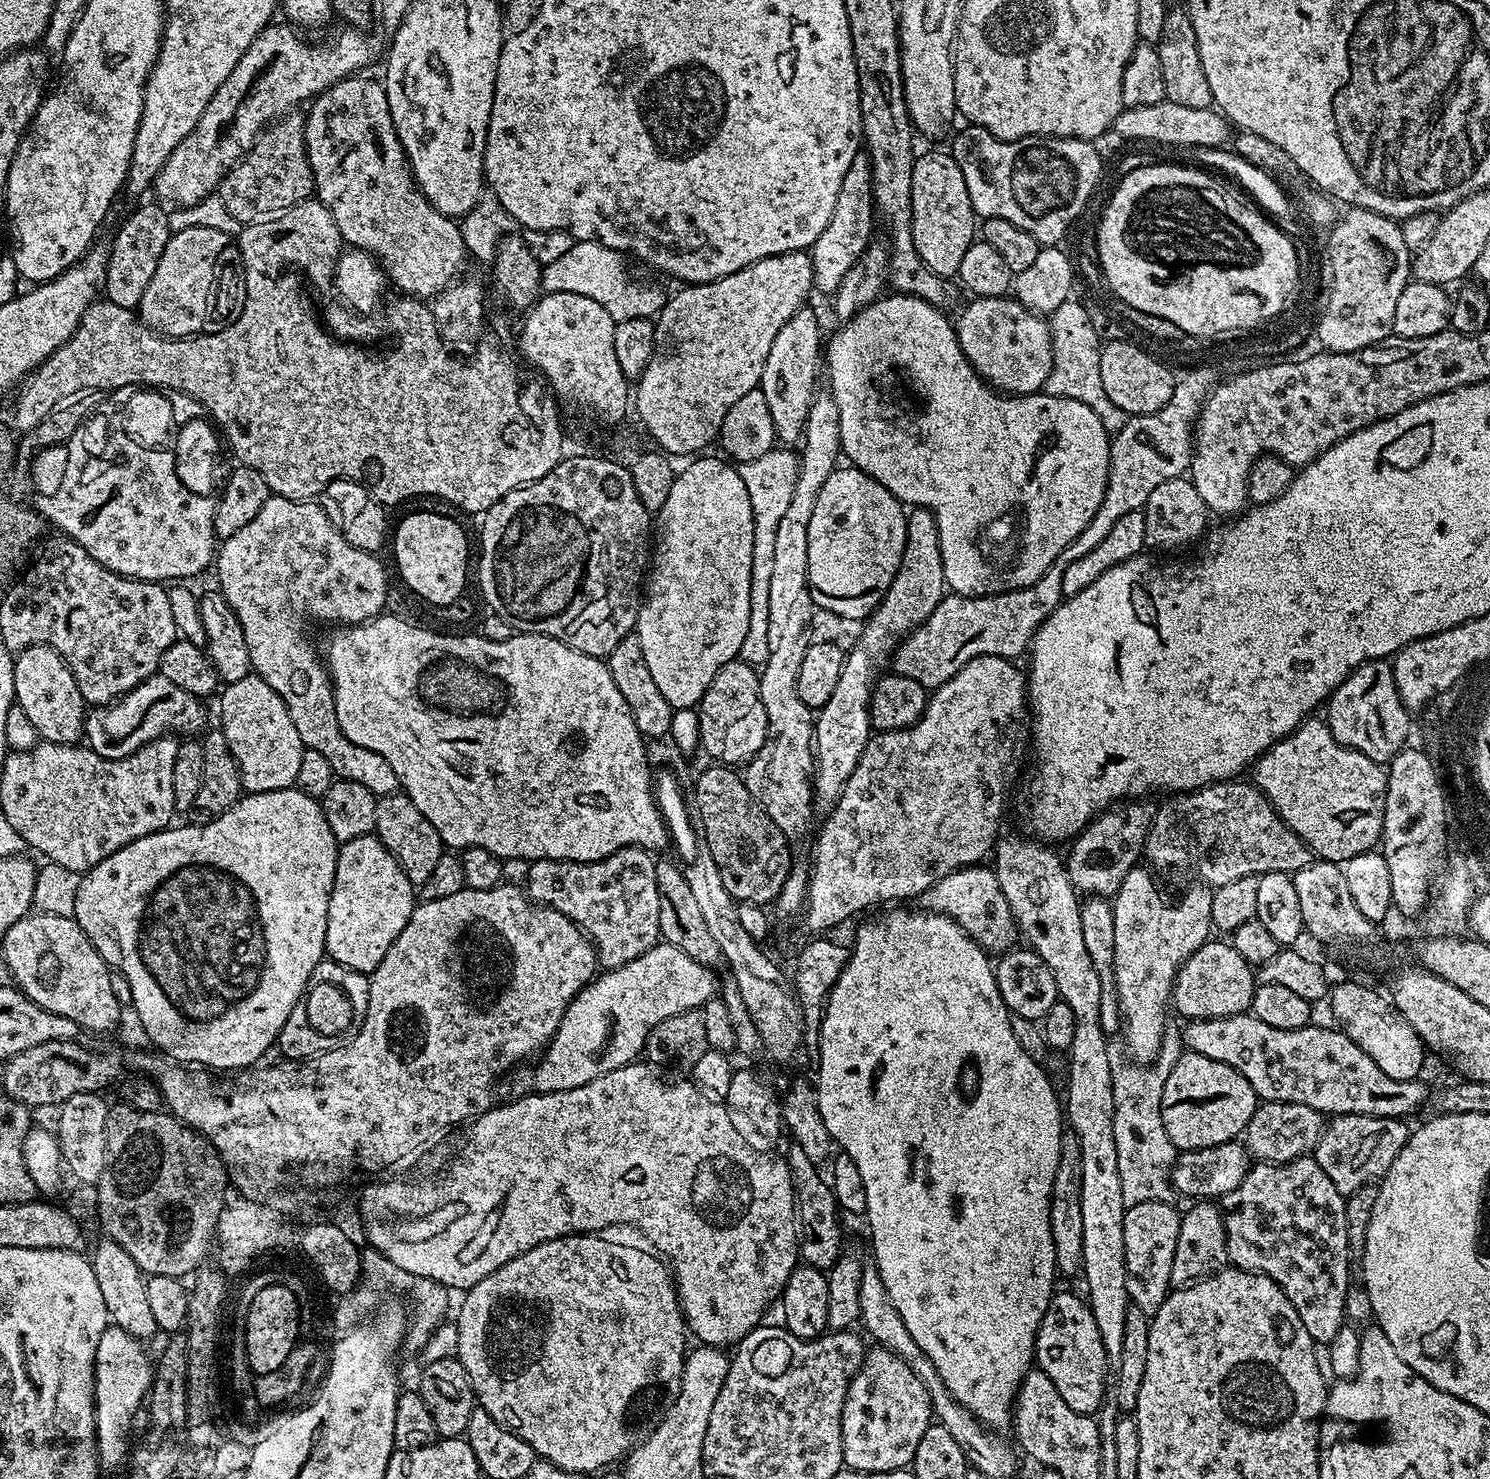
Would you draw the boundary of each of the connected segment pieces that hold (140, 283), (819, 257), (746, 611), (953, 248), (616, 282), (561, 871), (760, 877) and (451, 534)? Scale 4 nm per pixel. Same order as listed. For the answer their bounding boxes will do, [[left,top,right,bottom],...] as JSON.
[[102,203,173,309],[810,150,877,293],[634,455,754,710],[910,151,978,278],[540,240,666,321],[527,848,661,970],[694,766,794,906],[395,512,468,606]]

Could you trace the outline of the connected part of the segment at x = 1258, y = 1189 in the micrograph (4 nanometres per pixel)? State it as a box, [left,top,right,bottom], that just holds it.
[1222,1155,1350,1346]

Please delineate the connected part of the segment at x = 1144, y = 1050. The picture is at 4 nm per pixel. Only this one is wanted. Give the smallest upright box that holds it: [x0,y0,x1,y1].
[1112,866,1213,1064]

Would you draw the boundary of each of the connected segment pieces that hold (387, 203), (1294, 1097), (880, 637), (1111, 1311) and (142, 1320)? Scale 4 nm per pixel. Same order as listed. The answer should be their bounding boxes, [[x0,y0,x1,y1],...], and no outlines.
[[304,74,469,301],[1183,1014,1430,1118],[814,508,946,813],[994,835,1130,1370],[90,1238,158,1342]]

